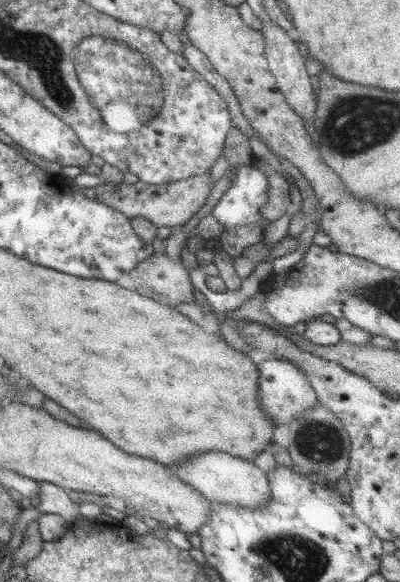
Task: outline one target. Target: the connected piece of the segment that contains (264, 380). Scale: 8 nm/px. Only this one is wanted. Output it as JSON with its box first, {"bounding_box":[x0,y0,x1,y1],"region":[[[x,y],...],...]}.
{"bounding_box":[258,358,317,426],"region":[[[269,358],[260,361],[258,365],[258,391],[260,409],[274,421],[278,426],[289,424],[296,419],[300,413],[312,409],[317,403],[317,397],[308,377],[292,362]]]}

